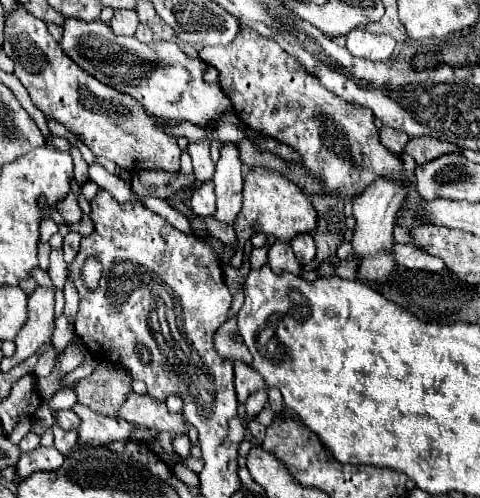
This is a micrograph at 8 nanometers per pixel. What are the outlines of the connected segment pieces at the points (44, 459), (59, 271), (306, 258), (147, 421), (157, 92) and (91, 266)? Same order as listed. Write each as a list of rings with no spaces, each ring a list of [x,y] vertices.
[[[40,446],[28,454],[22,454],[20,462],[16,464],[18,480],[24,480],[38,470],[48,470],[48,472],[56,470],[62,466],[62,460],[64,460],[64,454],[60,454],[56,448],[44,448],[44,446]]]
[[[62,248],[60,250],[52,250],[50,252],[50,266],[48,266],[48,274],[52,278],[54,290],[60,290],[66,286],[66,262],[62,258]]]
[[[300,234],[292,240],[292,248],[294,248],[294,256],[302,262],[308,264],[314,256],[316,256],[316,246],[312,240],[312,234]]]
[[[132,392],[124,406],[118,412],[120,418],[142,426],[142,428],[154,428],[158,432],[170,432],[170,434],[184,434],[186,432],[186,420],[182,412],[168,412],[164,402],[158,402],[150,396],[138,396]]]
[[[66,18],[62,26],[60,46],[82,70],[90,72],[96,80],[140,100],[148,114],[160,116],[172,122],[188,120],[198,126],[210,126],[218,116],[232,108],[228,96],[224,96],[218,84],[206,84],[204,72],[208,68],[200,58],[186,56],[174,42],[142,44],[134,36],[116,36],[102,20],[84,22]]]
[[[96,256],[86,258],[84,264],[82,264],[80,276],[82,276],[82,282],[84,282],[84,286],[86,286],[88,290],[96,290],[98,282],[100,282],[100,278],[102,278],[102,264],[100,264],[100,260],[98,260]]]

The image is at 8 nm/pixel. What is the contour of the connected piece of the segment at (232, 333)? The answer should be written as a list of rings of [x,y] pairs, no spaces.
[[[236,318],[228,320],[218,328],[218,332],[214,334],[214,350],[222,358],[252,364],[252,354],[248,352],[248,348],[244,348],[244,342],[240,340],[240,336],[236,336]]]

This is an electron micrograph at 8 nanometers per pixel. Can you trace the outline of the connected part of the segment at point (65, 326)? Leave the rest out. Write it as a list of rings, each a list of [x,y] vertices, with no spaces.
[[[62,314],[55,322],[55,330],[51,339],[51,343],[56,347],[56,350],[58,350],[58,354],[71,343],[73,337],[73,327],[67,317]]]

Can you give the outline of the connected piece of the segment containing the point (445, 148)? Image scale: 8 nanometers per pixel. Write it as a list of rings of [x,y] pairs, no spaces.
[[[432,136],[410,138],[406,148],[404,148],[404,154],[412,156],[416,160],[416,164],[426,164],[428,160],[434,160],[434,158],[448,154],[448,152],[458,152],[458,146],[450,144],[450,142],[436,140]]]

